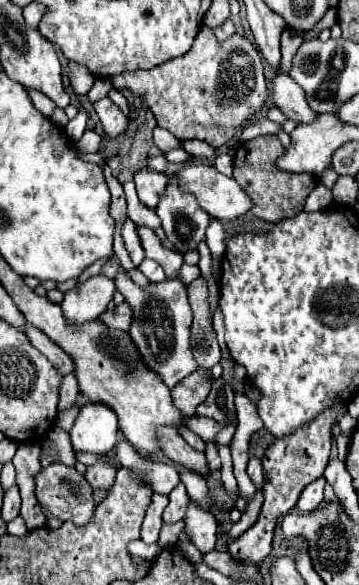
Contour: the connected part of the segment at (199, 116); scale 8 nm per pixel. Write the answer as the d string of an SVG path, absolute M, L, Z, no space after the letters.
M209 28L199 30L191 50L181 58L169 60L151 70L135 70L119 74L111 78L111 82L117 90L131 90L133 94L141 96L147 108L153 112L159 128L169 130L179 140L203 140L213 148L227 144L253 114L261 112L261 108L269 98L267 82L263 76L263 64L257 48L241 34L235 34L229 40L219 42Z

